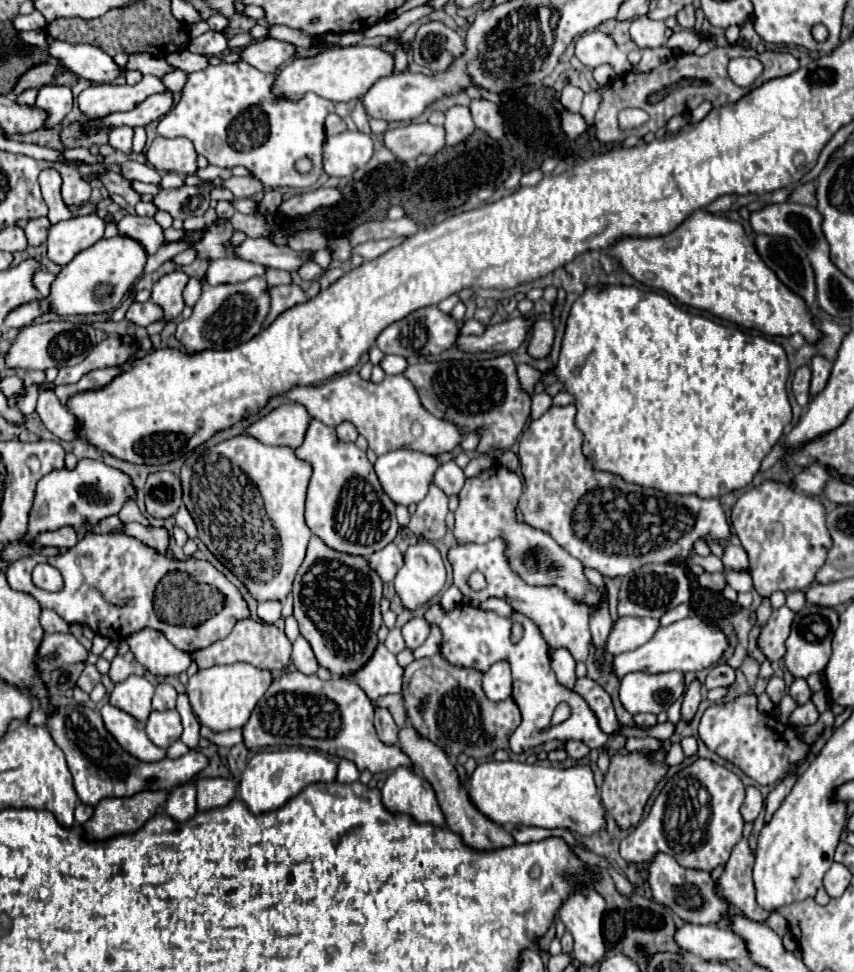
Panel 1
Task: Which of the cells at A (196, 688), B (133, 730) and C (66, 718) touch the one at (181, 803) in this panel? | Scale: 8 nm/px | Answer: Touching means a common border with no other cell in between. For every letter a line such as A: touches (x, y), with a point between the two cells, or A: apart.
A: apart
B: apart
C: touches (181, 783)

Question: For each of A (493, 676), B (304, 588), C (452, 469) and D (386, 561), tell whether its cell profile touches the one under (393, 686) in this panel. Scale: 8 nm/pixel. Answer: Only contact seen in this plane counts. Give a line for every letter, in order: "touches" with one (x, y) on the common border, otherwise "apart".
A: apart
B: touches (362, 664)
C: apart
D: apart

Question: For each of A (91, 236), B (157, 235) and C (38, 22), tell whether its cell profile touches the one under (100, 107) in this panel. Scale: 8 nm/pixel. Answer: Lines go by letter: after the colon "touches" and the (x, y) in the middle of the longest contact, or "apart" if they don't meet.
A: apart
B: apart
C: apart

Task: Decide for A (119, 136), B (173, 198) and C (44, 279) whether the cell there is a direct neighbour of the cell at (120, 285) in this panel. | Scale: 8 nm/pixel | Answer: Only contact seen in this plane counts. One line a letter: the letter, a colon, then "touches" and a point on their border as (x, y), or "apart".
A: apart
B: apart
C: touches (51, 286)

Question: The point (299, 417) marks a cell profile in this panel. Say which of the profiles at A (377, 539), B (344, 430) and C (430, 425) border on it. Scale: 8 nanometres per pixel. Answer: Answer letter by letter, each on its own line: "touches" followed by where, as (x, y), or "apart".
A: touches (305, 435)
B: apart
C: touches (302, 405)

